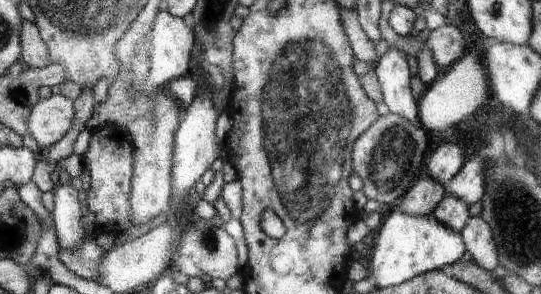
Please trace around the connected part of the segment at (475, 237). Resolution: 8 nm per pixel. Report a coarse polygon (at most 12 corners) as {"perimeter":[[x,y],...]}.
{"perimeter":[[480,215],[462,232],[466,250],[484,270],[500,262],[497,244]]}

